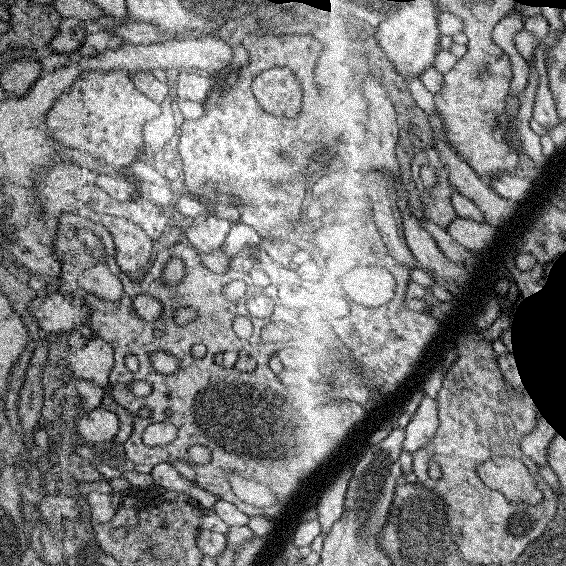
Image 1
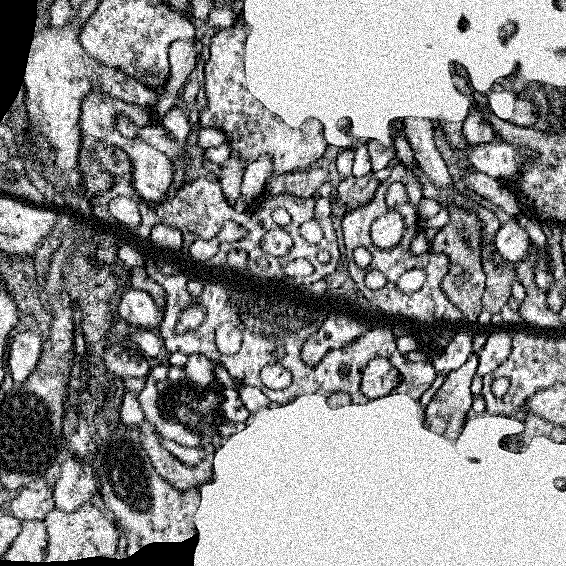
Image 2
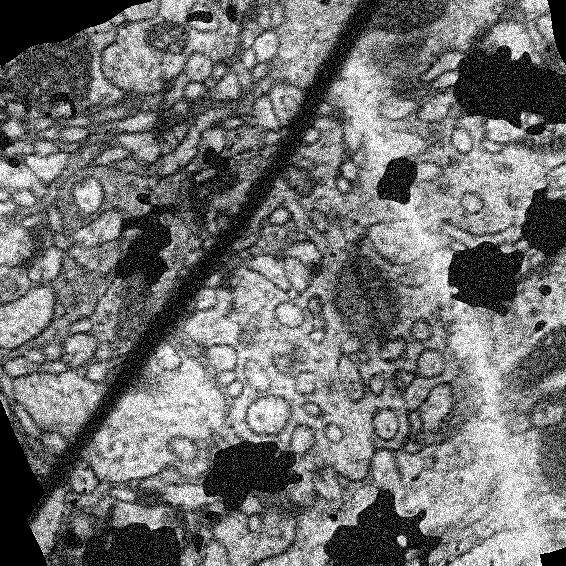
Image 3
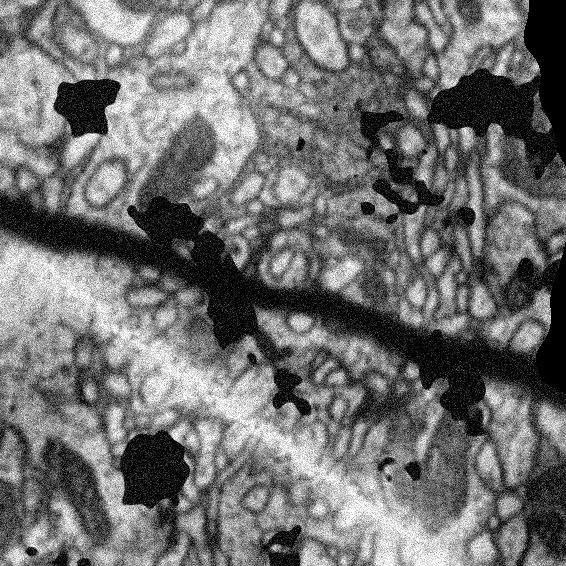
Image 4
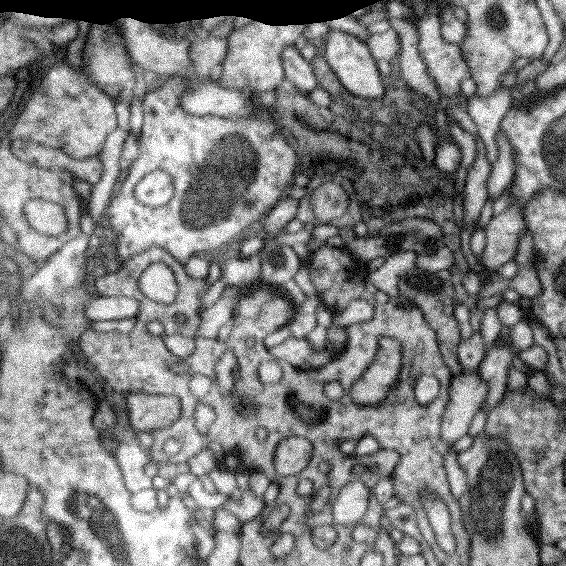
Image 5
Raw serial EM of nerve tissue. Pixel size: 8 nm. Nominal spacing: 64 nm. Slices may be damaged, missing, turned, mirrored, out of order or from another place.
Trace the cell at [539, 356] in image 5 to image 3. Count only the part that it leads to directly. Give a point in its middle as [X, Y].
[264, 46]

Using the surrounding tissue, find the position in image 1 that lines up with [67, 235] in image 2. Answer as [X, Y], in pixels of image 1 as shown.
[35, 349]

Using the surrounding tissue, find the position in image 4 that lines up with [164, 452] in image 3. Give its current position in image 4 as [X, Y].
[112, 160]

